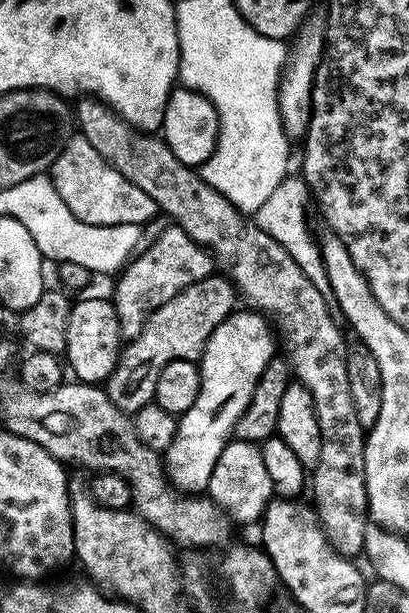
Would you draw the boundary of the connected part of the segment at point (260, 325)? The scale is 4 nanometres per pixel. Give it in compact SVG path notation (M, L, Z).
M256 310L241 311L234 311L233 315L228 316L223 323L215 326L199 361L201 370L199 398L195 398L191 410L184 412L178 419L177 436L163 454L165 471L169 474L170 485L178 492L201 494L208 489L211 470L215 470L215 462L219 462L219 454L223 454L226 444L233 436L233 428L239 422L243 410L247 410L267 362L275 359L275 352L273 352L275 332L270 321Z

